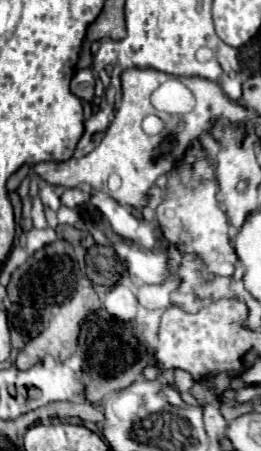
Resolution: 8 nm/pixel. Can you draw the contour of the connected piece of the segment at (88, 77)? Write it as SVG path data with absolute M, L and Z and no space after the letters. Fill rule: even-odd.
M80 69L76 71L76 75L72 77L72 83L70 83L70 91L84 99L84 101L90 101L94 97L94 75L90 69Z

